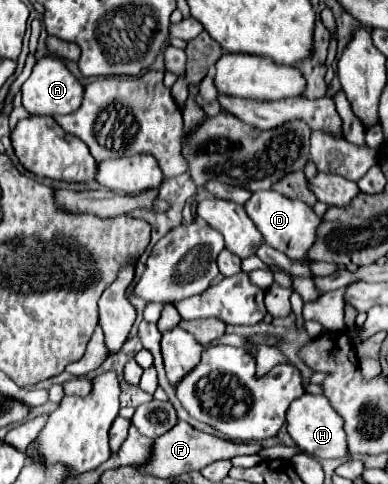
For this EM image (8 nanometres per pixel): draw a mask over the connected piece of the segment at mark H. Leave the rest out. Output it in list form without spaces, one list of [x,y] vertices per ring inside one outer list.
[[[304,393],[298,397],[292,407],[288,409],[288,433],[294,439],[294,443],[308,455],[318,459],[344,459],[350,457],[348,443],[346,443],[346,431],[344,431],[344,419],[340,413],[330,405],[330,401],[324,395],[310,395]]]

